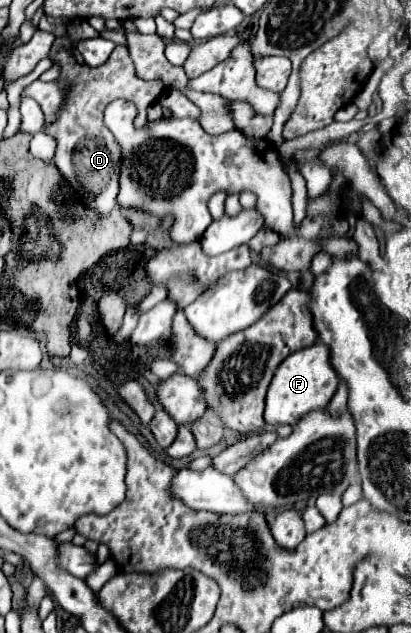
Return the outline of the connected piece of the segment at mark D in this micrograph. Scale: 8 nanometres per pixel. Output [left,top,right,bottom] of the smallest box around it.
[43,21,165,217]

